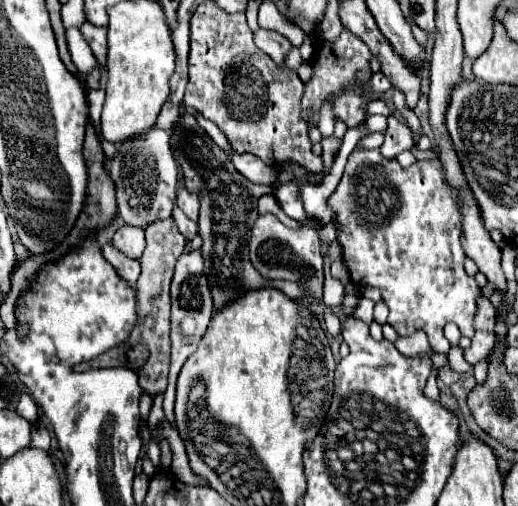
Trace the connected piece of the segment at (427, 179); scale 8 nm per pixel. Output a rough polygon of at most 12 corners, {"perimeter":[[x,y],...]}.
{"perimeter":[[351,153],[331,195],[355,285],[399,335],[473,337],[439,157]]}

